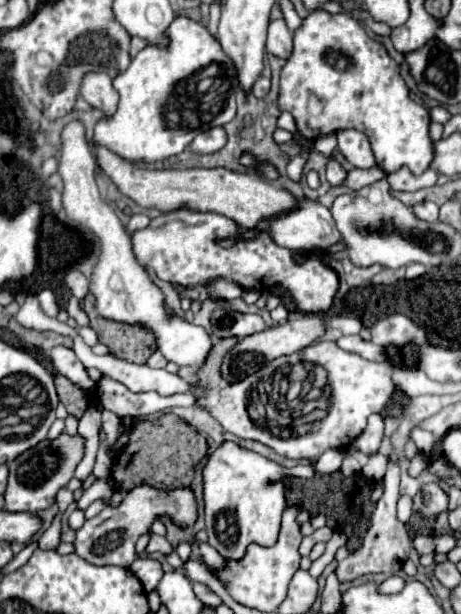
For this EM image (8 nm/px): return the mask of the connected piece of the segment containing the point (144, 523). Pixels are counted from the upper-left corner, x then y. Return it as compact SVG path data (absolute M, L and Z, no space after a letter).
M139 484L137 488L131 488L129 492L125 492L125 498L117 508L105 506L95 518L85 522L85 526L77 532L75 552L93 566L129 568L133 564L133 546L137 538L149 532L151 524L161 516L171 518L173 524L177 524L179 528L191 528L197 520L197 500L193 496L193 490L185 486L165 492L165 488L153 488L149 484Z

